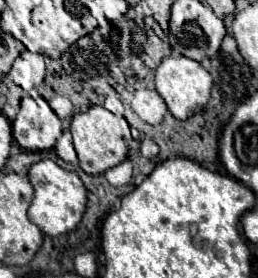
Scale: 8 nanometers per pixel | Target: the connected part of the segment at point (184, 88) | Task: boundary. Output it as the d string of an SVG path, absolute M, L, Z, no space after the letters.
M184 55L164 57L162 63L156 69L156 91L160 93L160 97L164 99L168 111L176 119L186 119L186 117L194 115L194 113L202 111L202 107L210 99L210 89L212 89L210 73L198 61L188 59Z

